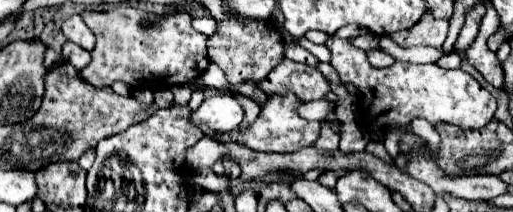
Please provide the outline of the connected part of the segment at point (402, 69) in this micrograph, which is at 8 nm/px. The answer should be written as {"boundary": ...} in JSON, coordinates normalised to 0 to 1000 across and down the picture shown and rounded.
{"boundary":[[[639,179],[635,217],[647,245],[643,302],[659,330],[667,396],[682,387],[698,415],[710,509],[706,585],[717,613],[799,585],[811,547],[830,557],[842,594],[877,575],[897,604],[943,604],[963,557],[967,462],[904,330],[865,330],[850,302],[799,292],[768,292],[756,321],[729,321],[721,311],[713,245],[690,226],[678,189]]]}

